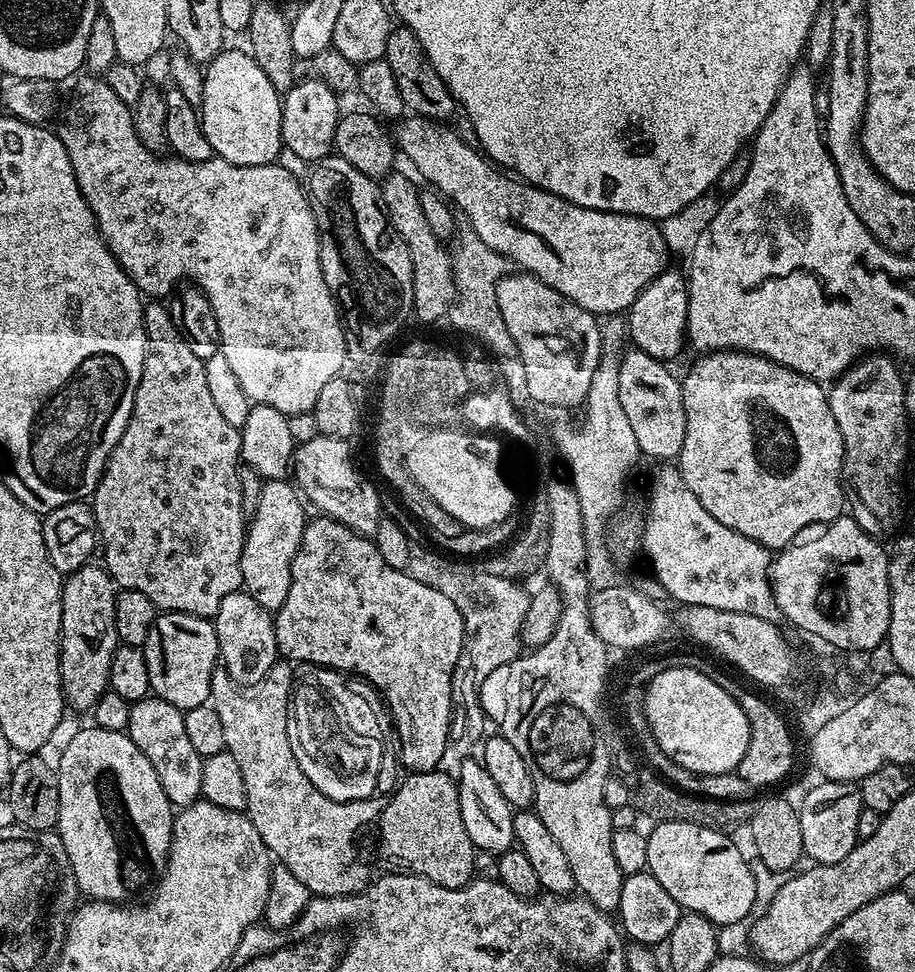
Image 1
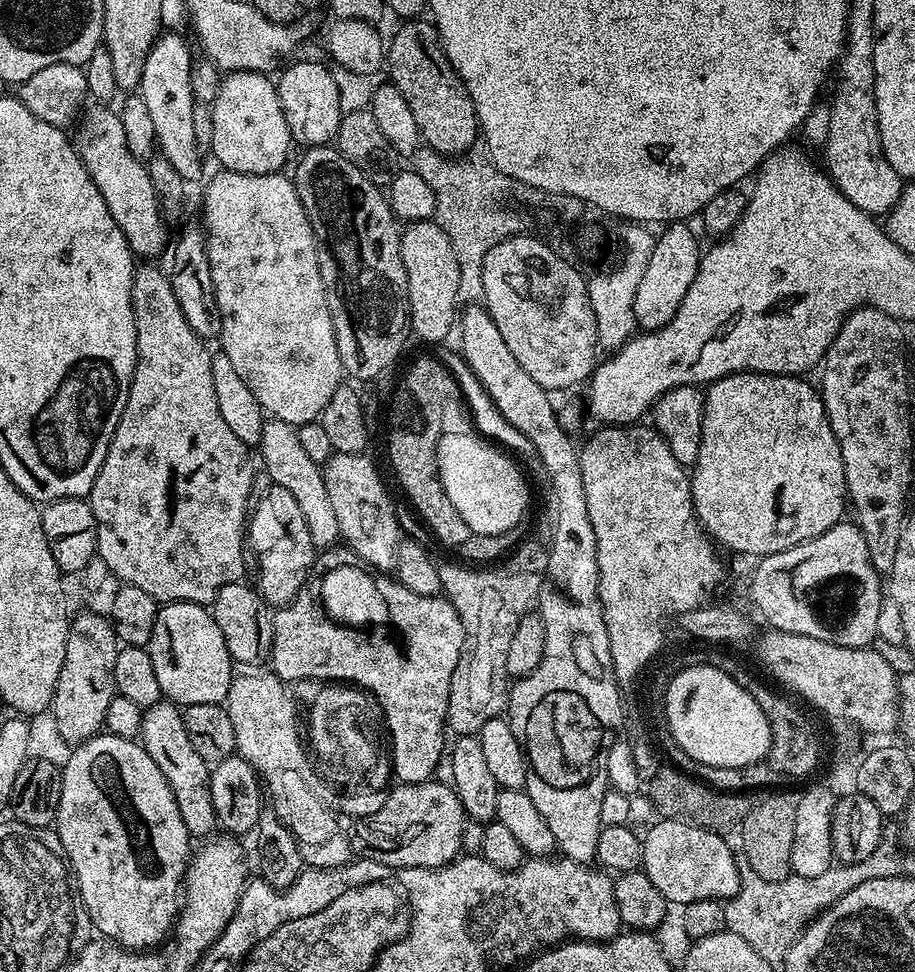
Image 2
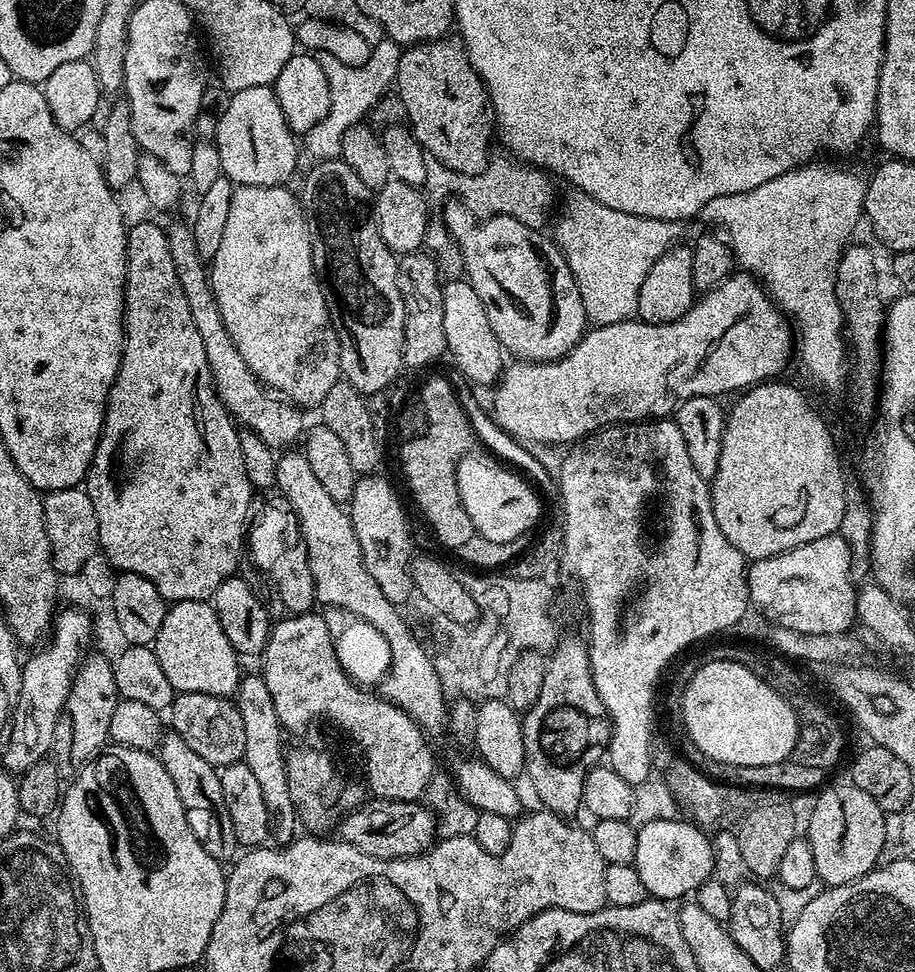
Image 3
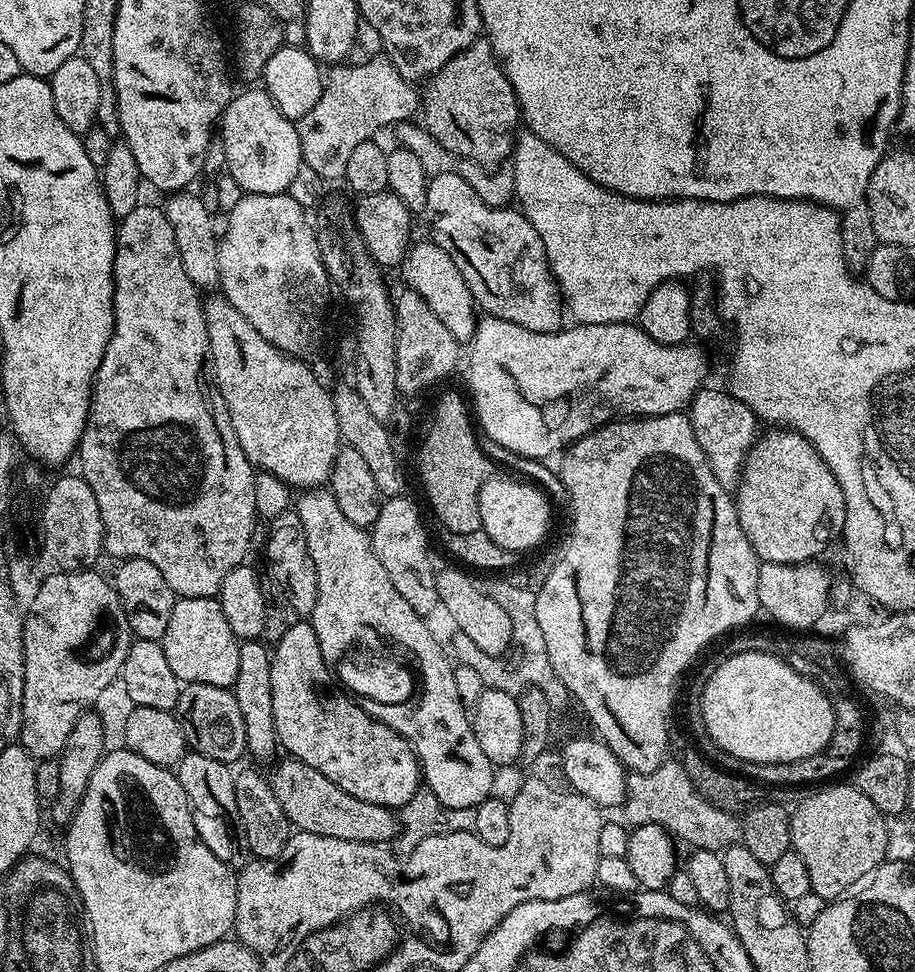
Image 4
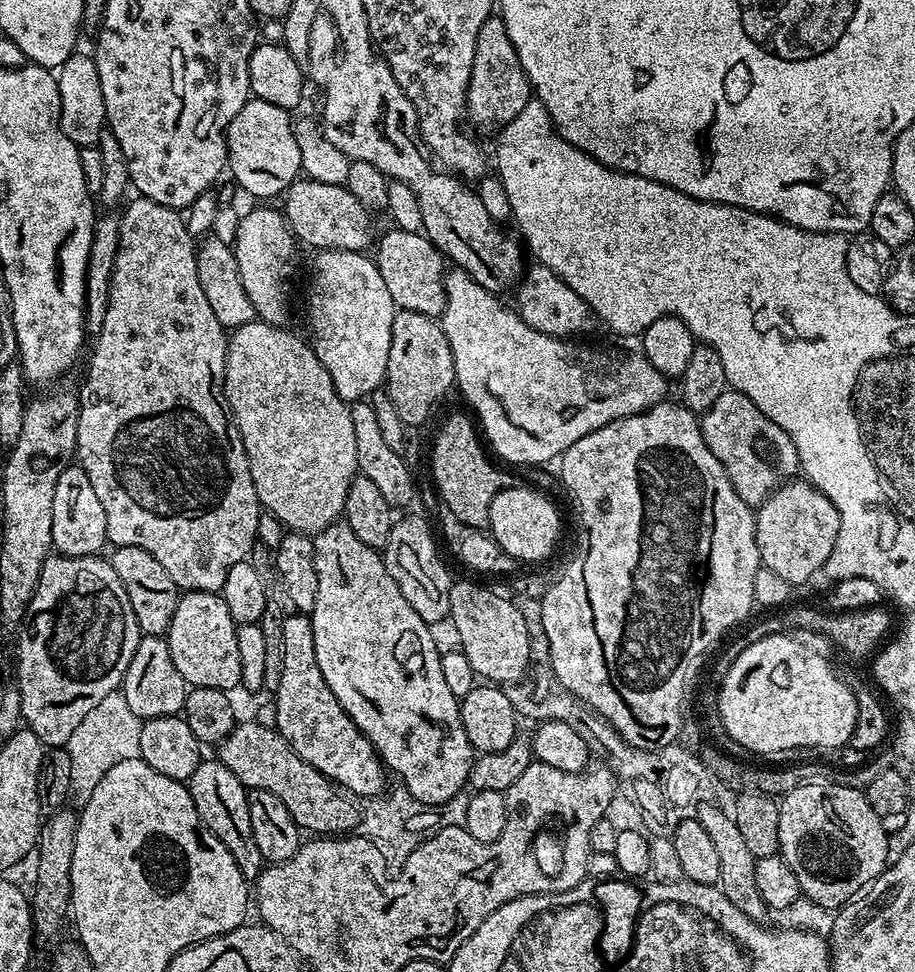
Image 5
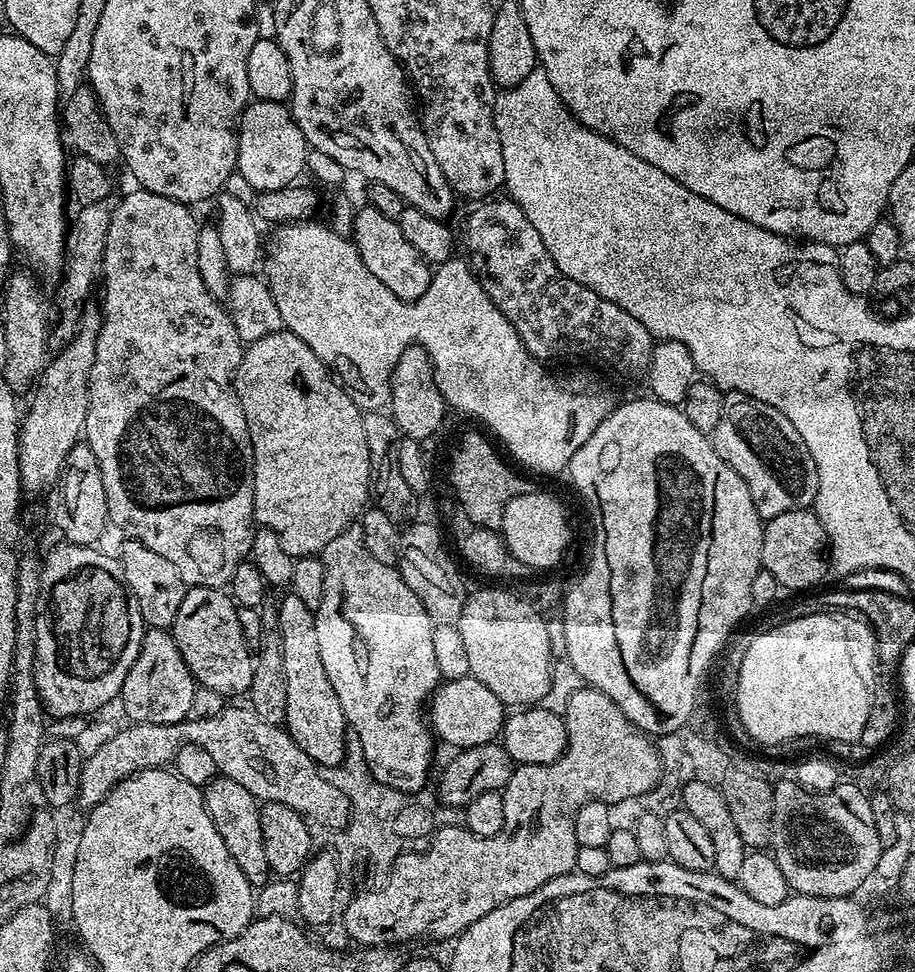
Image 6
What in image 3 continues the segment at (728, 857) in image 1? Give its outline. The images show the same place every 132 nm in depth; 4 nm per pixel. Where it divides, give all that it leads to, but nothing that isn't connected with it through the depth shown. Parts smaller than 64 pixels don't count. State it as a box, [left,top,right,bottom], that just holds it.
[636,818,716,902]

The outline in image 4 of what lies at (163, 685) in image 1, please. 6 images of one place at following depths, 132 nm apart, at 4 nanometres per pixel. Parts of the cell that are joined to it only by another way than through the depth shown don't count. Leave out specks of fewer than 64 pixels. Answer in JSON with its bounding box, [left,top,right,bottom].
[162,596,241,688]

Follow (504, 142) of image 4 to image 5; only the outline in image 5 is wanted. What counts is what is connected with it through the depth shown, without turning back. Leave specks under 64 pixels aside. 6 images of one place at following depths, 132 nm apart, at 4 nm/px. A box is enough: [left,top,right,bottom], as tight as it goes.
[467,14,533,133]

